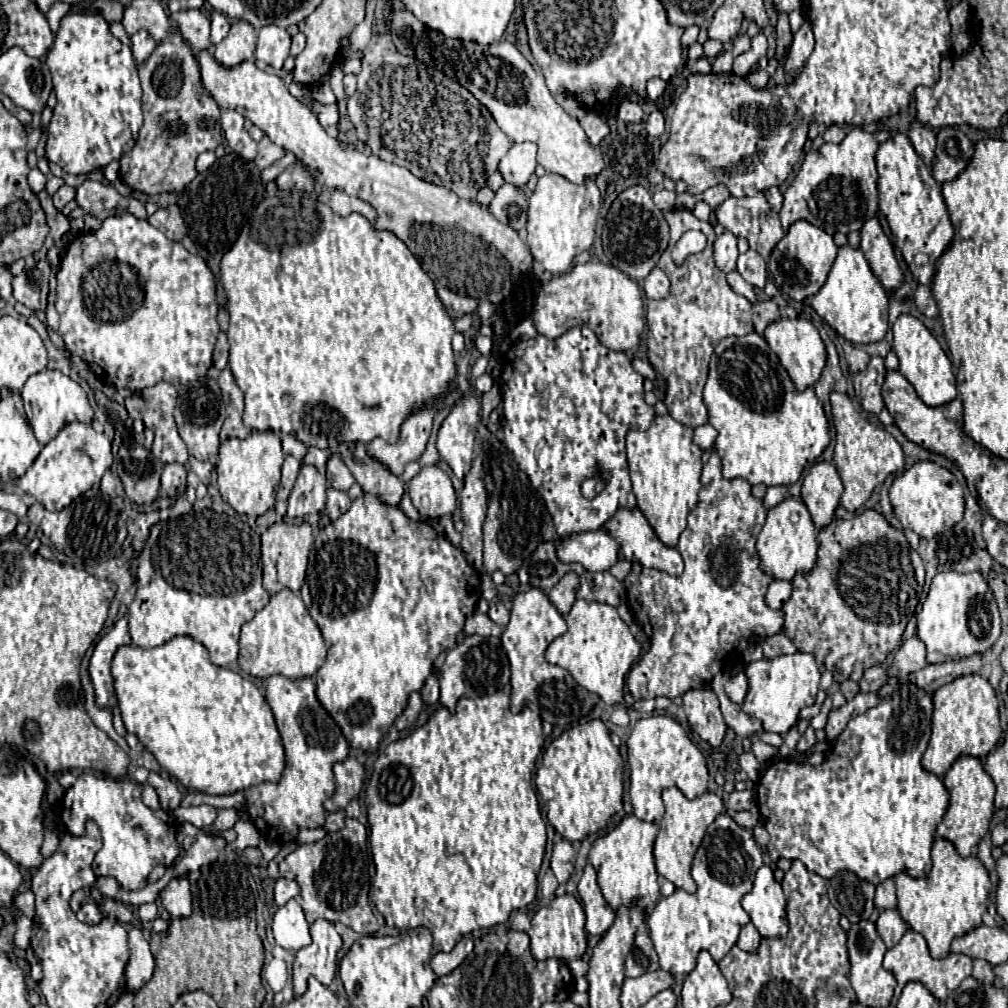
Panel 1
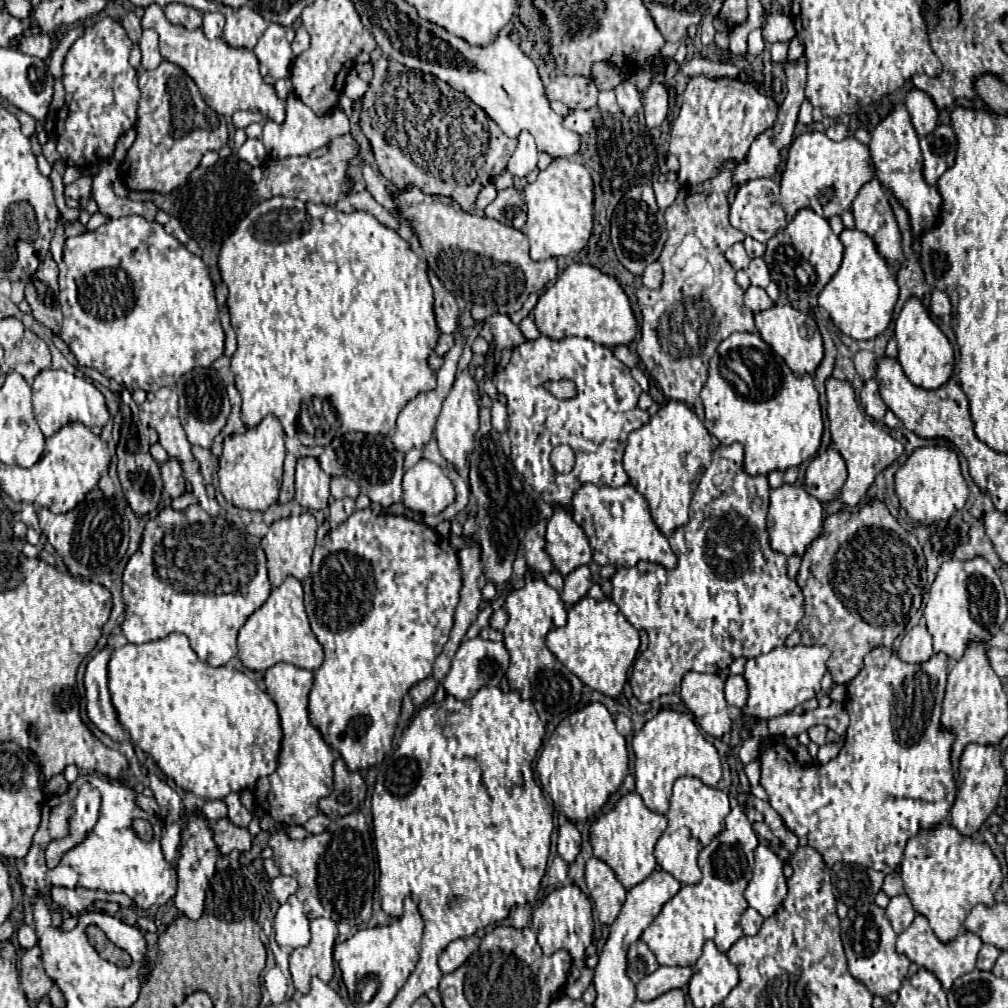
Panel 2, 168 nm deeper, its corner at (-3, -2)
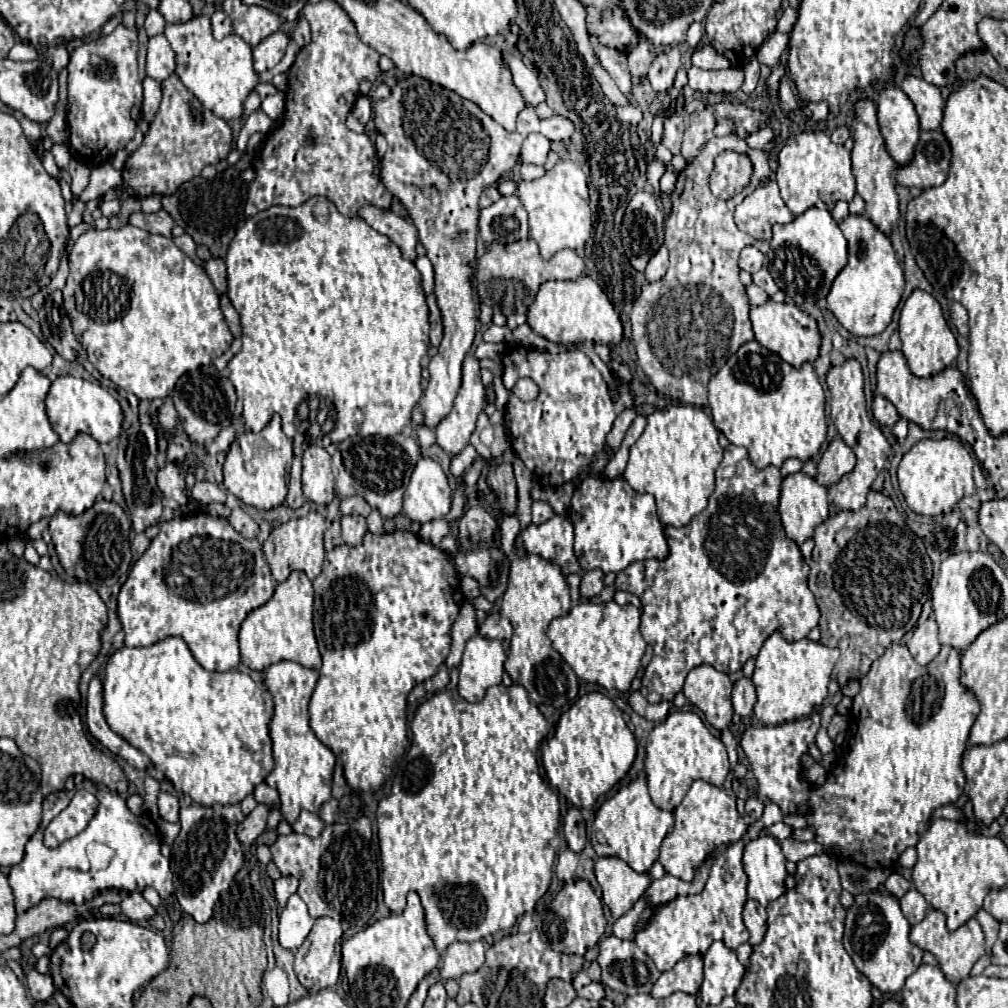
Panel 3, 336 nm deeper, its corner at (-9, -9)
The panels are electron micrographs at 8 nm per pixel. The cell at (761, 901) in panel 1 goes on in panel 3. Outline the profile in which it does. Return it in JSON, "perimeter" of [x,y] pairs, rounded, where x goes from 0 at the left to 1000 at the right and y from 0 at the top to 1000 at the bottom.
{"perimeter":[[[754,828],[738,840],[738,862],[742,868],[742,890],[754,898],[762,898],[772,892],[780,880],[780,850],[776,848],[774,836],[766,828]]]}

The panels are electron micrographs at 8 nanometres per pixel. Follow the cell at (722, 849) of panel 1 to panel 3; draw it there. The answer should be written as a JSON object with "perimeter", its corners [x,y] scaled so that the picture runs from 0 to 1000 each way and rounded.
{"perimeter":[[[750,814],[742,820],[742,826],[720,840],[708,854],[700,880],[692,888],[671,890],[659,898],[647,902],[647,910],[629,926],[629,936],[649,953],[653,963],[665,963],[681,947],[698,947],[706,934],[716,932],[724,941],[740,936],[744,926],[736,914],[736,900],[740,896],[740,878],[742,870],[736,862],[736,844],[738,838],[756,824],[756,814]]]}

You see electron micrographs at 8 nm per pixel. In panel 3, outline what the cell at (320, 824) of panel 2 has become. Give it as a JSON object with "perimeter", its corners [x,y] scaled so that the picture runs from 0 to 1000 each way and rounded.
{"perimeter":[[[300,805],[298,811],[294,813],[294,816],[290,818],[290,822],[292,822],[294,826],[302,826],[302,828],[306,828],[306,830],[315,830],[315,828],[319,826],[319,822],[321,822],[321,816],[317,814],[317,811],[315,811],[313,807],[304,807],[304,805]]]}

